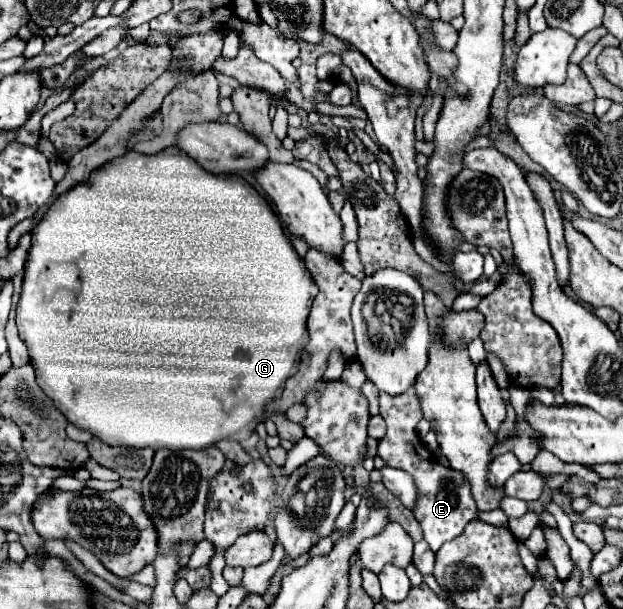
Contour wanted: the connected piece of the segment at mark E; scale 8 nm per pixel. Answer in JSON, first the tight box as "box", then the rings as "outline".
{"box":[378,389,476,551],"outline":[[[414,389],[404,391],[400,397],[388,397],[388,393],[380,393],[380,415],[386,421],[386,435],[378,441],[378,455],[386,461],[388,467],[404,469],[410,473],[418,487],[418,505],[416,519],[422,525],[424,539],[432,551],[438,551],[442,543],[458,537],[466,523],[476,519],[476,503],[472,501],[472,491],[468,487],[468,479],[460,471],[452,471],[452,467],[444,467],[434,463],[428,455],[432,455],[426,447],[420,445],[416,425],[422,419],[420,403]]]}

